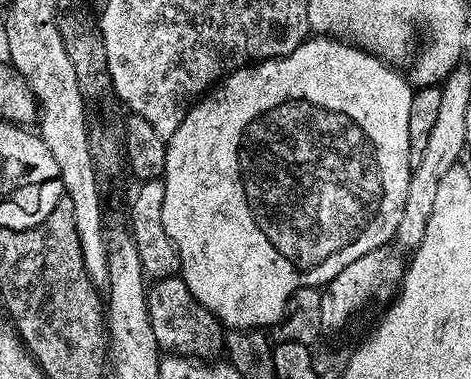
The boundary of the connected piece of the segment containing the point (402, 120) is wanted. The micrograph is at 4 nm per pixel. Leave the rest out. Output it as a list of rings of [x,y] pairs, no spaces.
[[[310,37],[304,43],[291,52],[290,55],[281,55],[277,59],[262,59],[261,62],[247,67],[241,67],[238,71],[232,71],[230,75],[220,80],[208,93],[201,96],[189,112],[183,117],[179,129],[166,142],[166,167],[164,173],[165,192],[163,193],[163,229],[167,229],[167,237],[177,243],[177,252],[181,258],[180,278],[185,280],[187,289],[212,313],[215,318],[220,319],[222,324],[229,329],[269,329],[269,326],[280,324],[287,308],[291,302],[291,297],[297,294],[301,287],[324,288],[325,284],[330,283],[351,261],[359,261],[367,253],[375,249],[386,246],[396,236],[399,229],[399,220],[403,217],[403,205],[407,201],[407,185],[409,184],[409,172],[411,164],[409,162],[409,142],[407,141],[407,117],[411,113],[411,97],[414,88],[410,80],[405,79],[397,72],[396,66],[390,65],[386,60],[379,59],[369,51],[364,51],[346,40],[335,39],[332,37]]]

